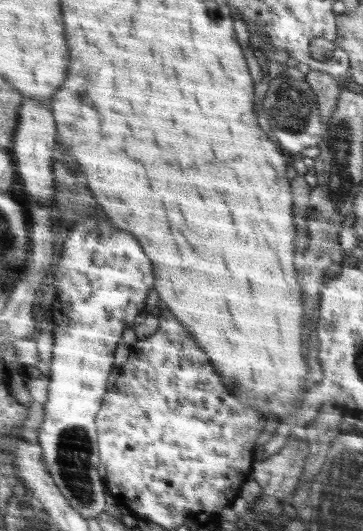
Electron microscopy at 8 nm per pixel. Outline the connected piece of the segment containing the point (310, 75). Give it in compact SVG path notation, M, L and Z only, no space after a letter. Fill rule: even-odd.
M318 70L307 71L305 82L315 92L316 106L319 108L320 119L328 124L332 118L332 111L335 111L339 92L342 86L324 72Z

